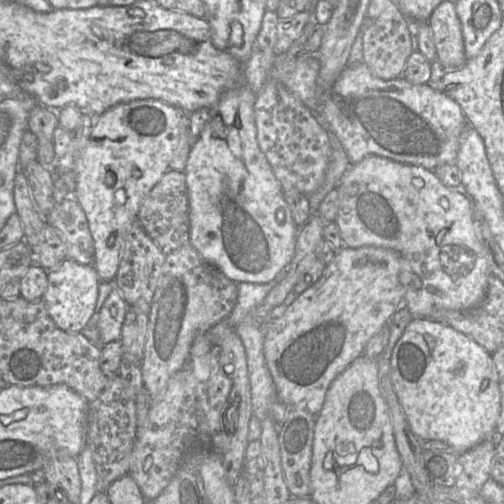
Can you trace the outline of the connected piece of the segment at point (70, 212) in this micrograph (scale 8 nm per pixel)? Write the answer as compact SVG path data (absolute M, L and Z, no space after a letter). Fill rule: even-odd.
M75 198L55 203L46 223L58 229L66 243L66 259L83 265L94 265L94 241L86 214Z

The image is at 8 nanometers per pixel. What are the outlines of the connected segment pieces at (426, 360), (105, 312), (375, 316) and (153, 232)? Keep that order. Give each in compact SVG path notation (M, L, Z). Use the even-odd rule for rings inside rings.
M415 317L390 358L391 382L412 432L422 441L440 440L461 454L497 436L501 391L492 359L481 345L454 328Z
M116 286L104 301L96 324L101 345L119 341L128 306Z
M344 245L336 250L320 279L299 294L291 305L278 309L263 328L263 352L278 399L291 409L305 409L317 416L334 379L363 354L369 340L388 325L393 314L403 305L412 273L409 263L392 249L377 246L349 248Z
M168 170L141 203L137 219L165 255L190 243L189 202L185 172Z

